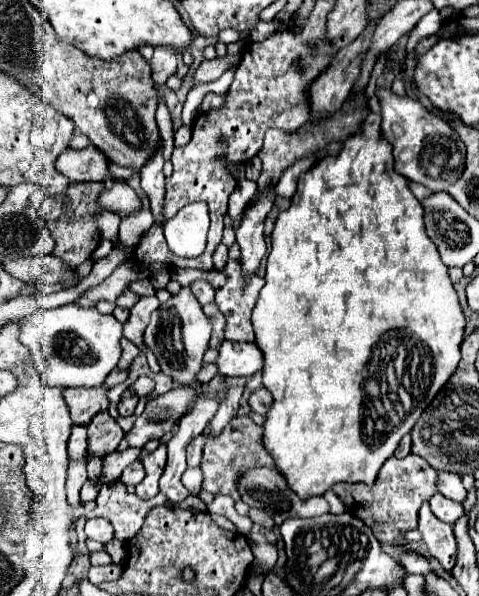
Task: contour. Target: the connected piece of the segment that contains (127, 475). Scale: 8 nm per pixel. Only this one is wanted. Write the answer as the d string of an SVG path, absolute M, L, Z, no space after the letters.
M134 461L132 465L128 465L124 471L122 471L122 477L120 481L128 487L128 485L138 485L140 481L144 479L144 467L140 461Z

